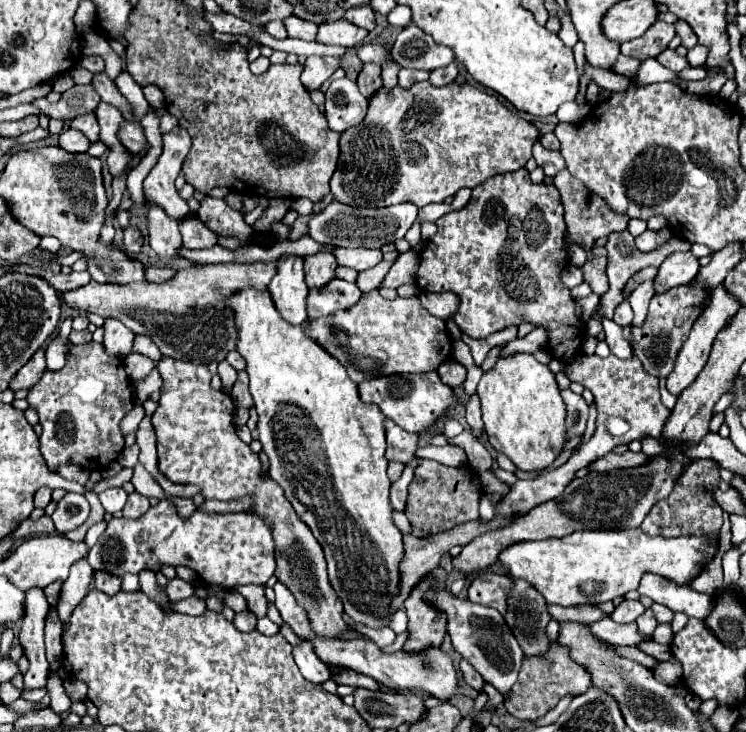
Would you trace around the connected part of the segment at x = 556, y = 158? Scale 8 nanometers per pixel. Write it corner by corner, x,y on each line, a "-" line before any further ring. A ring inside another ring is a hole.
537,142
533,146
533,158
535,158
537,166
543,168
545,176
555,176
555,172
565,168
565,160
561,158
559,150
547,150
541,146
541,142

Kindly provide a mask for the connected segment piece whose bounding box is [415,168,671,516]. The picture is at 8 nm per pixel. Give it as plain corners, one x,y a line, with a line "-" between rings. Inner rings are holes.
525,168
513,174
497,174
473,188
471,200
463,210
449,212
441,216
437,222
437,234
427,242
427,248
421,252
421,262
417,270
417,286
423,292
453,292
459,296
459,308
451,316
457,326
473,338
485,338
493,332
499,332
507,326
519,326
529,322
537,328
547,330
547,350
553,358
565,364
565,374
571,382
579,382
583,388
591,390
597,406
597,428
593,438
585,442
563,466
543,472
533,480
517,480
511,484
509,492
501,498
495,512
497,514
527,514
533,506
549,502
549,498
557,498
561,490
575,478
575,472
587,468
597,458
603,458
619,444
629,444
633,440
653,438
661,442
661,430
669,420
671,410
667,410
659,396
659,378
649,376
637,358
621,360
617,356
587,356
581,350
585,338
585,324
575,314
575,300
571,298
571,290
561,282
561,272
567,266
567,246
565,246
565,222
563,222
563,206
559,200
559,190
547,184
533,184
529,180
529,172

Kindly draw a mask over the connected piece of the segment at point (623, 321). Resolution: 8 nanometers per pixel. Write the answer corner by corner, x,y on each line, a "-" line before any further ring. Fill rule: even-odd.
625,300
625,302
621,302
621,304
617,306
615,316
613,316
613,322
615,322
615,324
619,324
621,328
623,328
623,326
629,326
629,324
633,322
633,310
631,310
631,306
629,306
629,302
627,302
627,300

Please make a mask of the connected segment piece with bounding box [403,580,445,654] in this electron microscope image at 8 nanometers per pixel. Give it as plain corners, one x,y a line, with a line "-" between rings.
425,580
411,592
409,600
405,600
405,612
407,612
407,618
409,618
409,626
407,626
407,634
409,634
409,640
405,642
403,650
405,652
421,652
421,650
427,650
429,646
441,646
443,642
443,636
445,636
445,616
439,614
437,610
433,610
425,600
423,600
423,592
425,592
427,584

